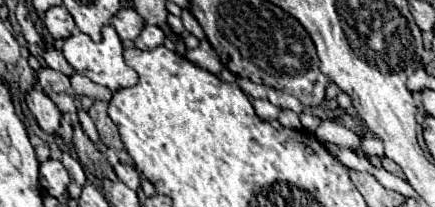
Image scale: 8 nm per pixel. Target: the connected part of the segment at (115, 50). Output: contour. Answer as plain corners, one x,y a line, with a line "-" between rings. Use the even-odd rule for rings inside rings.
105,26
101,30
101,42
93,42
87,34
81,34
79,30
75,30
63,44
61,52
65,56
65,60
73,66
73,70
89,80
93,80
95,84
107,86
111,92
127,88
127,86
135,86
137,84
137,72
133,68
129,68
123,60
123,46
121,40
117,38
117,32
113,30
113,26

